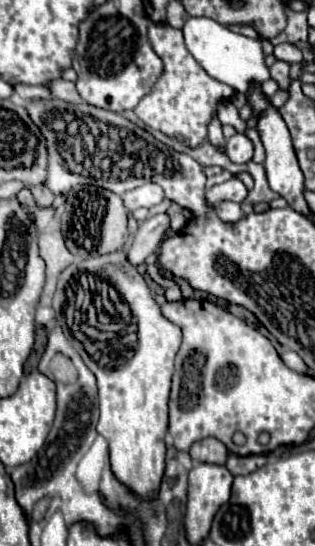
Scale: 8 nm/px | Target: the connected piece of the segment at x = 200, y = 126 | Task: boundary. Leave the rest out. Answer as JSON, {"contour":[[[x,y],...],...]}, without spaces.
{"contour":[[[150,24],[148,38],[156,50],[156,54],[164,62],[164,74],[154,84],[154,90],[140,100],[134,108],[136,116],[150,128],[160,130],[162,134],[176,138],[180,144],[188,148],[200,146],[208,138],[208,124],[216,114],[216,106],[232,98],[232,88],[210,78],[182,42],[182,30],[172,28],[168,24]]]}

